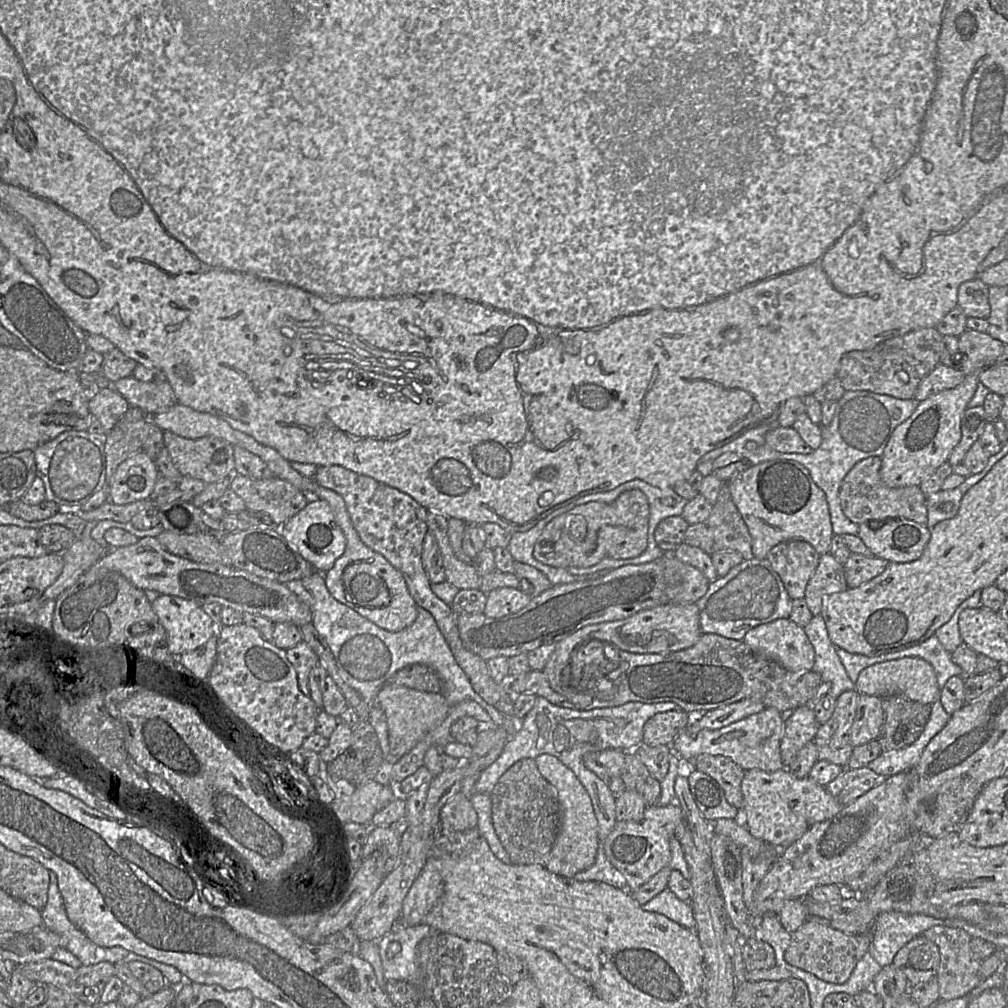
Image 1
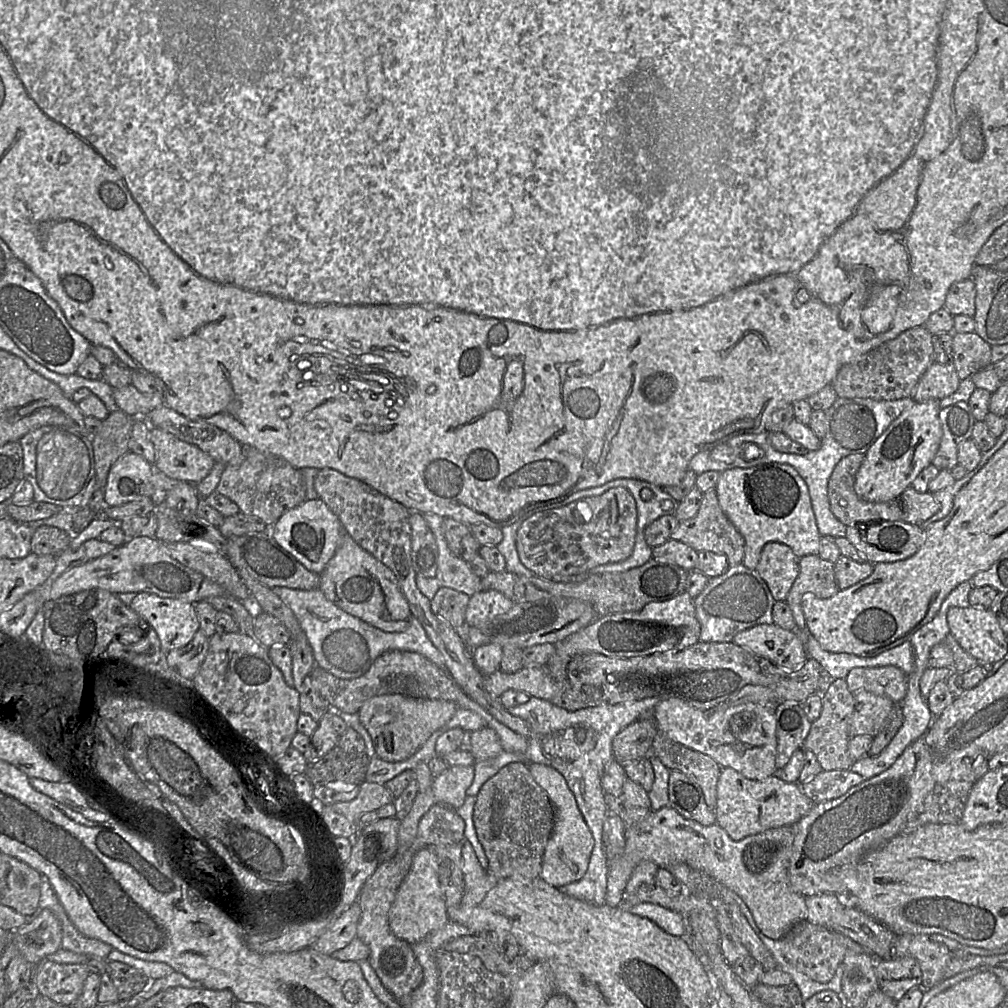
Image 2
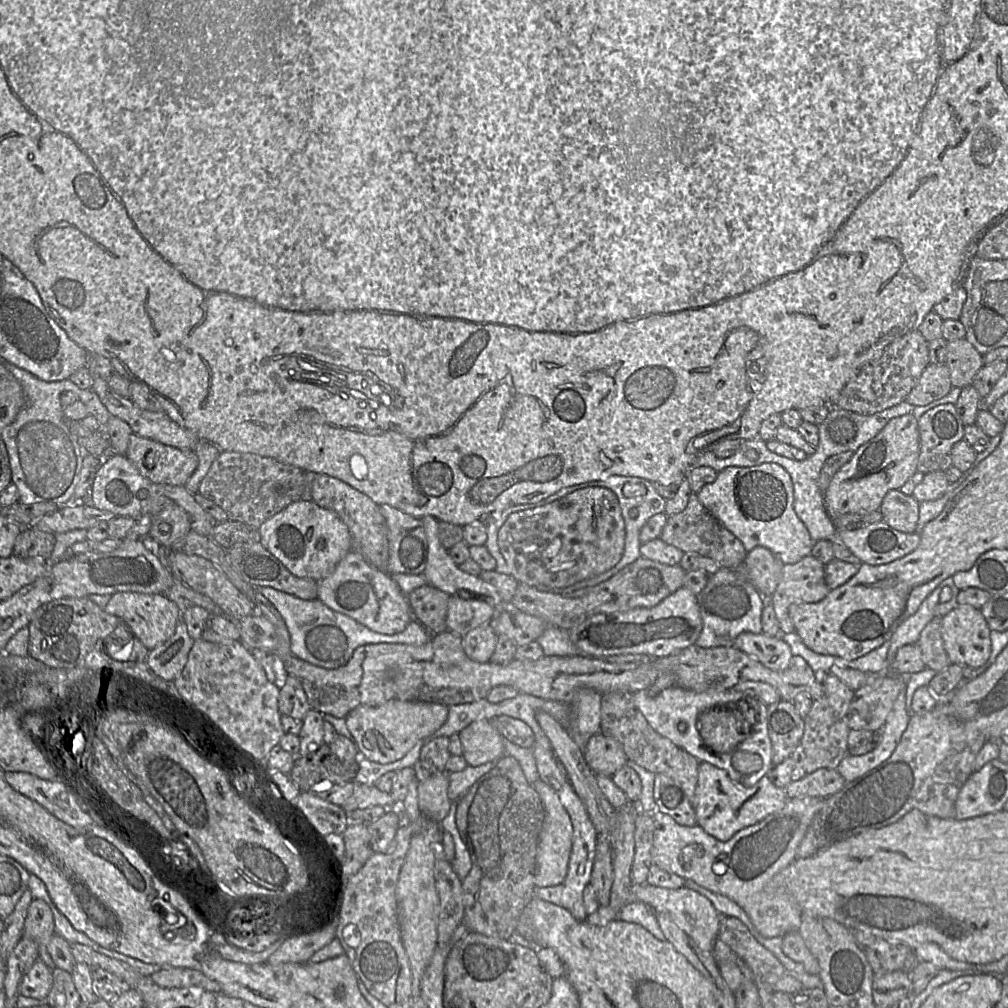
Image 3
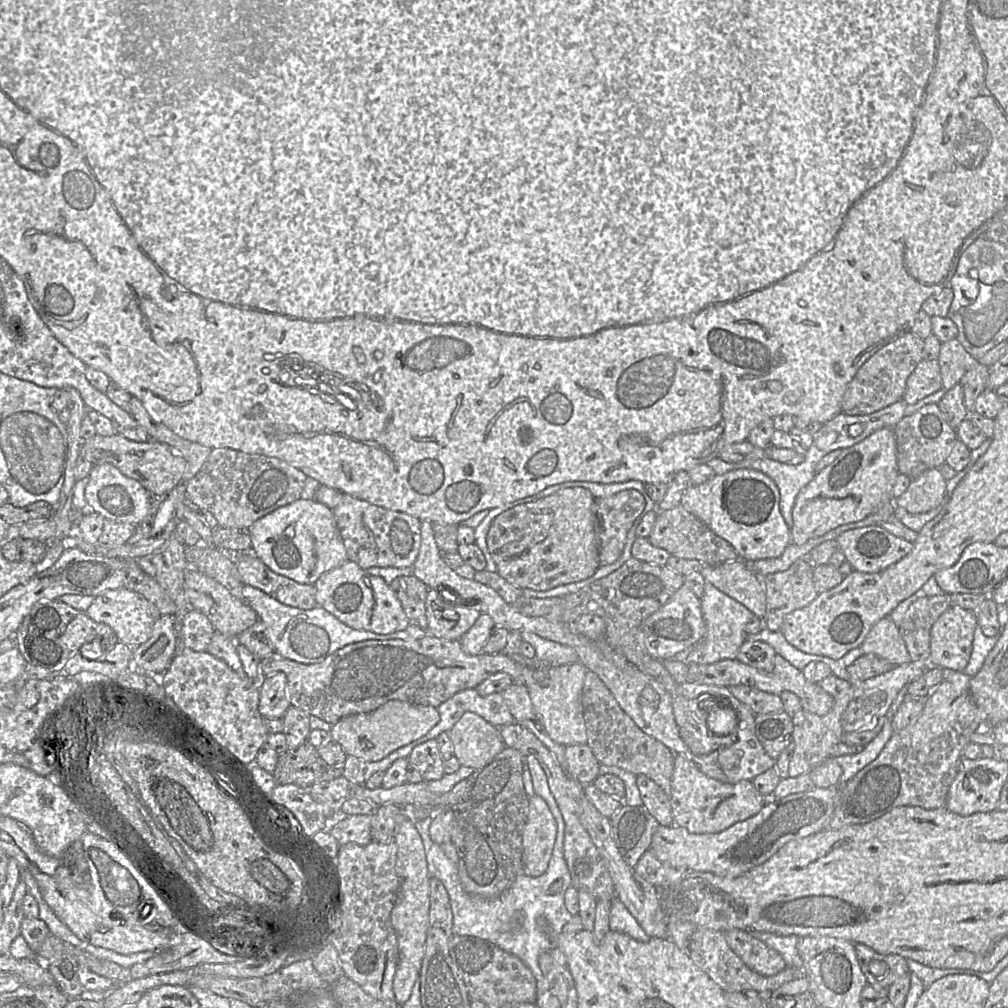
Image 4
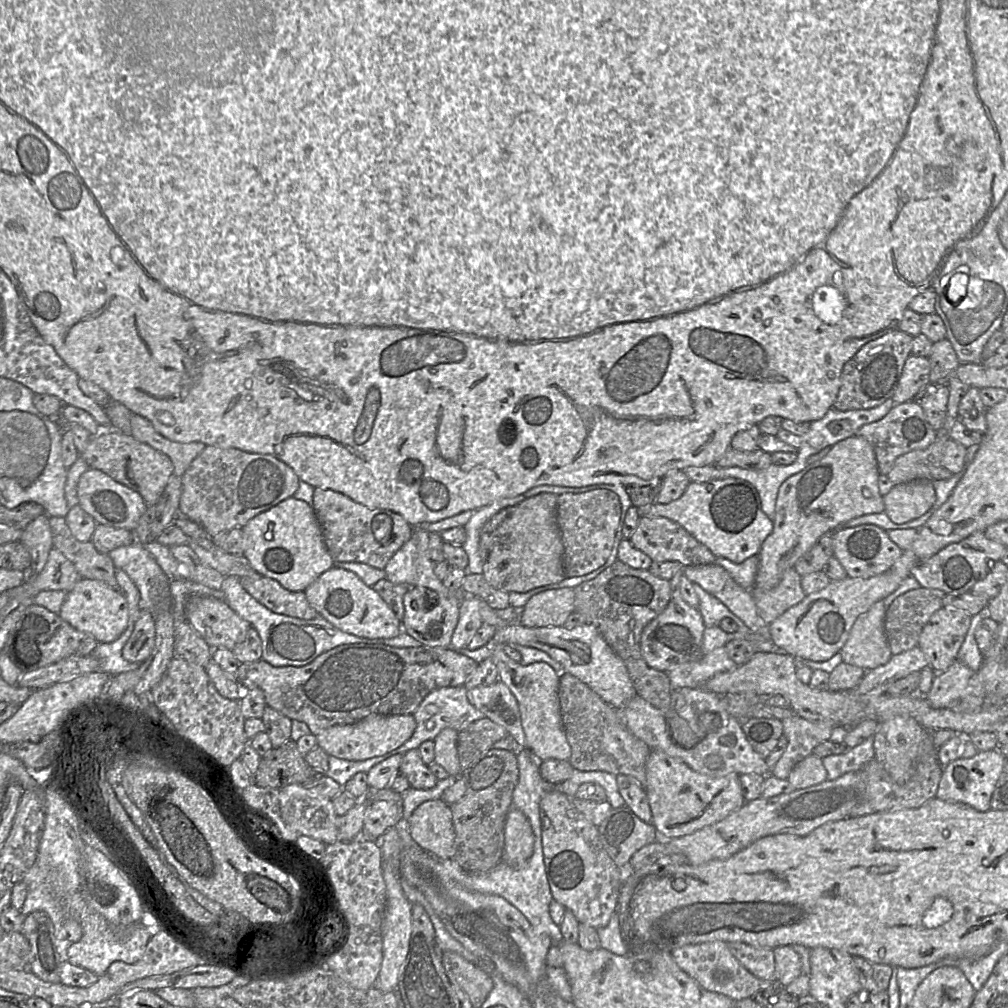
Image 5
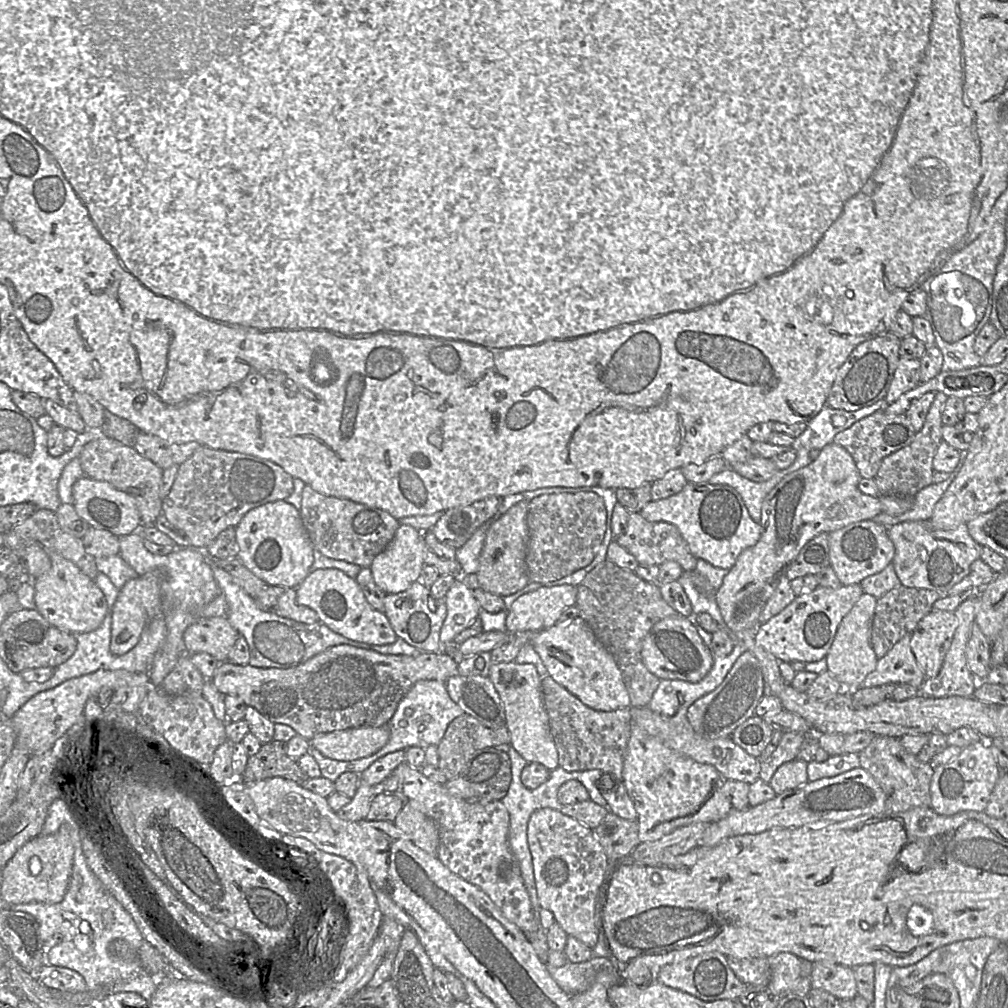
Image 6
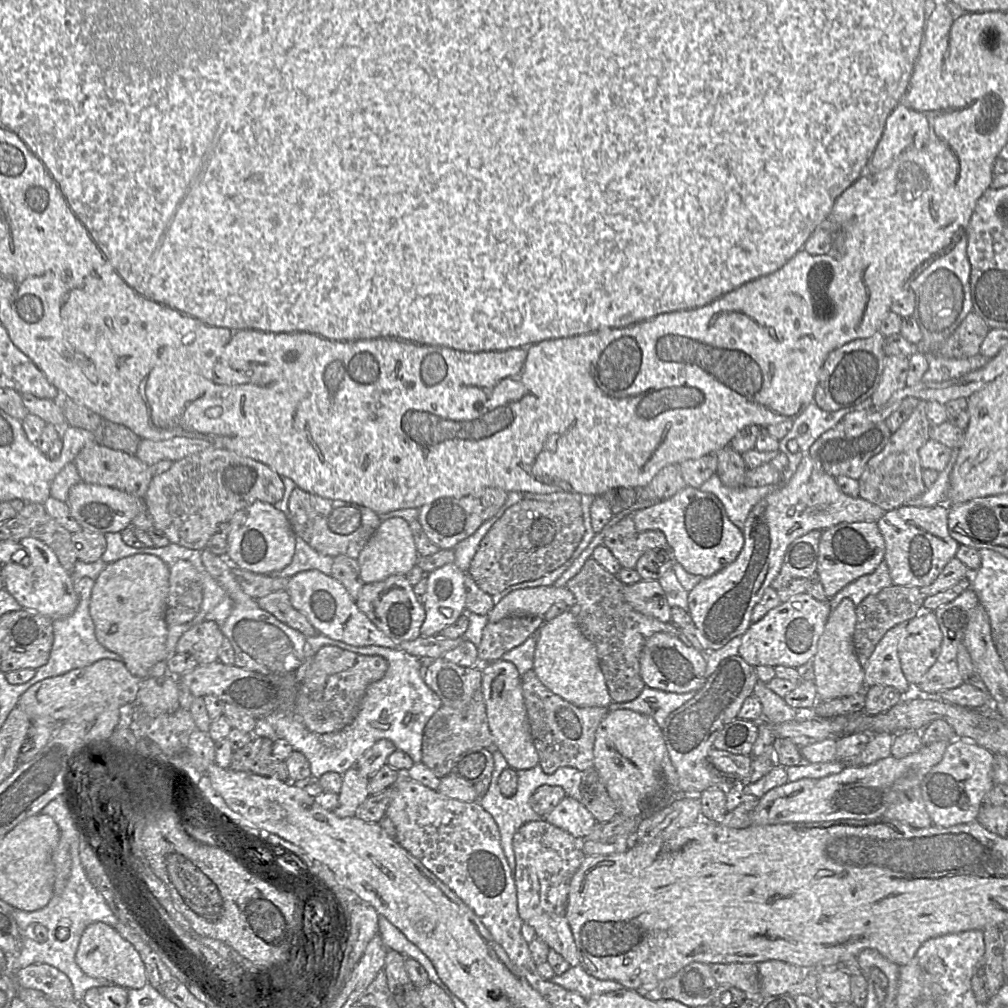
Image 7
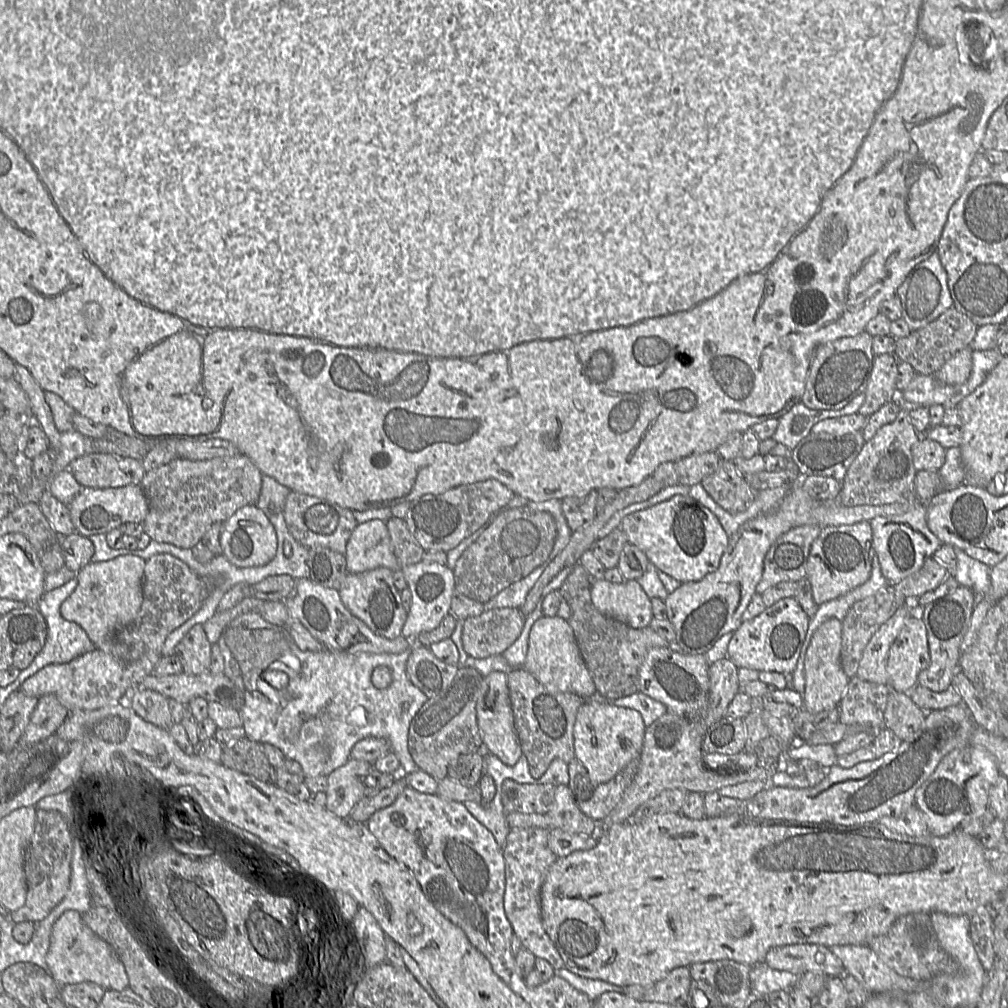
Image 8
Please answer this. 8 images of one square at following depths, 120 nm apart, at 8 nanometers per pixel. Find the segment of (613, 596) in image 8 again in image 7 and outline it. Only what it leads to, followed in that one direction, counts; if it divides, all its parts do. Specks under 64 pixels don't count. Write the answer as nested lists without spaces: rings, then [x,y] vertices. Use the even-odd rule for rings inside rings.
[[[640,580],[625,585],[625,601],[636,611],[661,622],[671,622],[671,606],[658,580]]]

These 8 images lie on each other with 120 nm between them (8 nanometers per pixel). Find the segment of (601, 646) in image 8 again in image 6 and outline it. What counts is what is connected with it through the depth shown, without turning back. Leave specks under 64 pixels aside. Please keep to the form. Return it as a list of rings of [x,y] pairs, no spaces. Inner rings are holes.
[[[608,560],[588,572],[576,589],[575,606],[579,617],[586,621],[596,638],[614,657],[628,691],[630,705],[647,707],[660,679],[642,662],[642,641],[655,623],[676,612],[663,599],[658,583],[644,581],[633,571],[620,568]]]

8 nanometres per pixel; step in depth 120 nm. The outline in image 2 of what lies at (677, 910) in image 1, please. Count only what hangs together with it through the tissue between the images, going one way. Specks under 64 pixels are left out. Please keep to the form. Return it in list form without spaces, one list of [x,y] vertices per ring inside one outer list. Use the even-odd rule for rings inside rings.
[[[639,903],[627,908],[632,914],[648,918],[664,932],[682,937],[687,930],[687,920],[681,914],[653,903]]]

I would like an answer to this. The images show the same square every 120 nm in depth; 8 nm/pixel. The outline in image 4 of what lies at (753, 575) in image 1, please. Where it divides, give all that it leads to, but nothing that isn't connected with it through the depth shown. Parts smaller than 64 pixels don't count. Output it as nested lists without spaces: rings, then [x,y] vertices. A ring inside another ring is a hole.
[[[705,582],[700,599],[706,633],[686,658],[685,663],[712,664],[721,660],[736,659],[740,646],[746,641],[745,626],[752,621],[754,614],[744,605],[724,594],[710,582]]]

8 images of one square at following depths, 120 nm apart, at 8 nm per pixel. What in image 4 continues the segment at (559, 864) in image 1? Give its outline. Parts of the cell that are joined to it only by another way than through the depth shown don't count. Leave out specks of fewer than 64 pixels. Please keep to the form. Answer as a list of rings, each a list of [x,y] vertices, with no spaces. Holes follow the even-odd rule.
[[[538,795],[530,797],[529,813],[523,829],[523,874],[529,877],[537,877],[545,873],[556,842],[557,821],[553,816],[546,801]]]

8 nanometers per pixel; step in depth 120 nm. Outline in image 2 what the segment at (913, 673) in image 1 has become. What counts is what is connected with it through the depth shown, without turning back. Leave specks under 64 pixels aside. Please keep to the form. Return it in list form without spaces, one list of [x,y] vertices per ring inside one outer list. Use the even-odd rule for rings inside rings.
[[[895,666],[853,668],[845,681],[853,694],[868,691],[887,697],[895,704],[904,699],[908,688],[905,673]]]

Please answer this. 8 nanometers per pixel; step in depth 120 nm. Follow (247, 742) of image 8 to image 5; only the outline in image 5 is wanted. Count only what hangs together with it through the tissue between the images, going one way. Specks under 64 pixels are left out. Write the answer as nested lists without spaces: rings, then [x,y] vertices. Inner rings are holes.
[[[288,740],[261,757],[253,775],[253,784],[259,787],[280,789],[290,784],[308,786],[326,773],[311,767],[297,748],[296,742]]]

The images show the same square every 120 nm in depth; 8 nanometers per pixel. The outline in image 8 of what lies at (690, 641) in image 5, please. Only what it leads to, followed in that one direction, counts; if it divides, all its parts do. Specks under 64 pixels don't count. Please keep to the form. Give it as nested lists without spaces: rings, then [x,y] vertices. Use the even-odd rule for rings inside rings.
[[[655,647],[645,655],[638,671],[639,690],[666,706],[667,713],[694,716],[702,712],[708,701],[709,677],[703,654],[684,654],[670,647]]]

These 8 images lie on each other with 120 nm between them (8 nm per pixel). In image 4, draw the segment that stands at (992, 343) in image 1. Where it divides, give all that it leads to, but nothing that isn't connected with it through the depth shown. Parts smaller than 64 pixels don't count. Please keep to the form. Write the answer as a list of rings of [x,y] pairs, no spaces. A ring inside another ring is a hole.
[[[956,338],[942,343],[937,360],[942,378],[941,389],[944,390],[959,384],[962,376],[979,363]]]

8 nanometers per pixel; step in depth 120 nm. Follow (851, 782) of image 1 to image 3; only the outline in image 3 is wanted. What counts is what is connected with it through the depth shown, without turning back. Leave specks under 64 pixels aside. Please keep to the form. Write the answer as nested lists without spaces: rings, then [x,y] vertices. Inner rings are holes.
[[[822,768],[800,780],[792,781],[785,787],[785,791],[789,799],[806,796],[827,798],[839,792],[846,783],[836,769]]]

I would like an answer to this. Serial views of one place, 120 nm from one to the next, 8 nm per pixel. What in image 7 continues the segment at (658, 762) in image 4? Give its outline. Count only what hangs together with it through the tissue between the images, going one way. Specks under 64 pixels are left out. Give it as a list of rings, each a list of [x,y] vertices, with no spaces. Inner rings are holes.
[[[533,670],[521,675],[521,687],[533,744],[539,756],[539,766],[545,774],[552,774],[560,767],[573,767],[579,771],[593,767],[595,733],[605,716],[612,711],[608,707],[576,706],[547,689]]]

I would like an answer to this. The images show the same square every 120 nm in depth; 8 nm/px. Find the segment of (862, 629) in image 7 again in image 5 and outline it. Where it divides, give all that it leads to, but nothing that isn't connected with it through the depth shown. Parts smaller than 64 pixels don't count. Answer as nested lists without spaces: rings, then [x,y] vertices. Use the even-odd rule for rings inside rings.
[[[921,587],[903,593],[889,605],[884,632],[893,655],[918,646],[925,624],[943,607],[945,595],[940,590]]]

